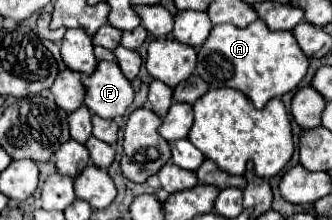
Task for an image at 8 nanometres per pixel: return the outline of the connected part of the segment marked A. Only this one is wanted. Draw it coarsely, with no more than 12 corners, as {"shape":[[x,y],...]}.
{"shape":[[262,20],[214,26],[196,74],[256,108],[298,88],[310,60]]}

